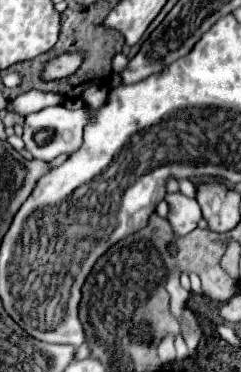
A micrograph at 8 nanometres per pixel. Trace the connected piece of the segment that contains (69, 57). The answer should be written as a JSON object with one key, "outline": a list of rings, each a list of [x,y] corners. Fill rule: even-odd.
{"outline":[[[72,52],[72,54],[58,54],[54,58],[48,60],[48,64],[42,70],[42,80],[60,80],[60,78],[68,78],[72,76],[80,64],[84,62],[84,54],[82,52]]]}

